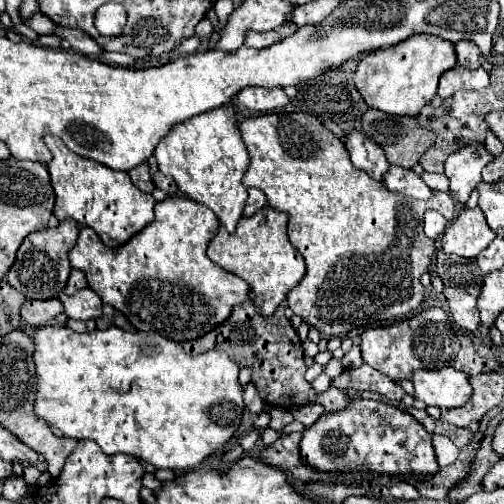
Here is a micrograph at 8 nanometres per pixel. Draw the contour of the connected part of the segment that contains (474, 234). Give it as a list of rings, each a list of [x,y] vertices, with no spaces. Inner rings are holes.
[[[463,208],[457,218],[449,222],[441,236],[441,246],[447,254],[459,254],[465,258],[475,258],[481,250],[489,246],[495,232],[487,226],[481,208]]]

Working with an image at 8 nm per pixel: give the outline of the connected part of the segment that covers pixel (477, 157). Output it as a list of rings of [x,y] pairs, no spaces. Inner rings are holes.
[[[483,144],[465,146],[463,150],[451,154],[451,158],[447,158],[445,162],[445,176],[449,178],[449,194],[457,202],[465,204],[469,200],[469,194],[481,182],[481,170],[489,162],[491,156],[487,154]]]

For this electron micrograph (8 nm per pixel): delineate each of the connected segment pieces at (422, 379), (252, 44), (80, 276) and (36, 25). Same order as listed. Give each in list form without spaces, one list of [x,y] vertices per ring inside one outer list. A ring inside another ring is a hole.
[[[455,368],[415,370],[411,382],[417,400],[423,400],[427,406],[439,406],[441,410],[459,408],[471,396],[467,376]]]
[[[277,28],[277,30],[271,30],[271,32],[251,32],[251,34],[247,34],[245,44],[247,44],[249,48],[261,50],[261,48],[267,48],[267,46],[279,42],[281,38],[283,38],[283,36],[279,34],[279,28]]]
[[[71,270],[71,274],[69,274],[69,280],[67,280],[67,284],[65,284],[65,294],[67,296],[71,296],[71,294],[75,294],[77,290],[83,290],[83,288],[87,288],[87,280],[85,280],[85,274],[83,272],[79,272],[79,270]]]
[[[43,14],[33,16],[33,18],[31,18],[31,22],[27,22],[27,26],[29,26],[29,28],[33,28],[35,32],[39,32],[39,34],[53,34],[53,30],[57,28],[57,24],[55,24],[55,22],[51,22],[51,18],[43,16]]]

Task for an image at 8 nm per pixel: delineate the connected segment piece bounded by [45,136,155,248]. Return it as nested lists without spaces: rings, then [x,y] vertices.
[[[45,136],[45,144],[53,154],[53,160],[47,164],[47,170],[51,176],[51,186],[55,190],[53,214],[59,220],[73,218],[81,226],[93,228],[103,240],[103,244],[109,248],[125,244],[133,234],[143,230],[153,220],[153,196],[141,192],[131,182],[127,172],[111,170],[99,162],[77,156],[57,136]]]

